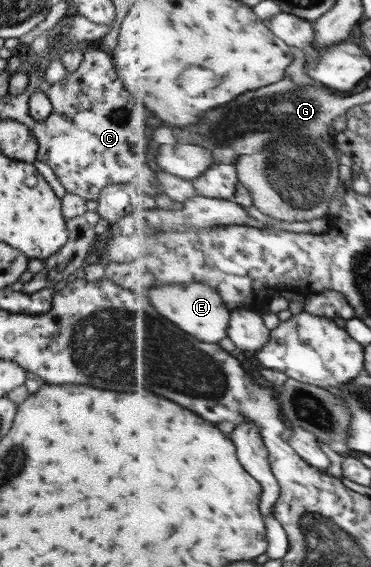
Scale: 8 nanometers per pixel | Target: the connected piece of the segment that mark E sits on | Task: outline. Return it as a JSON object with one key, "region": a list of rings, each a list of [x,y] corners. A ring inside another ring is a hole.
{"region":[[[205,283],[191,285],[162,285],[147,291],[150,304],[154,304],[161,315],[175,321],[181,329],[205,343],[219,343],[228,337],[232,310],[226,306],[225,299],[213,287]]]}

